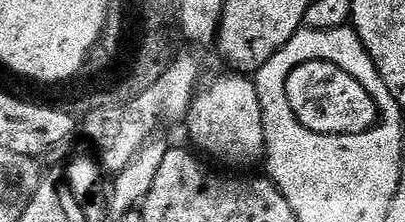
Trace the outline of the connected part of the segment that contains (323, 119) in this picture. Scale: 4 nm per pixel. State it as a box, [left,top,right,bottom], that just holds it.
[286,59,379,136]

